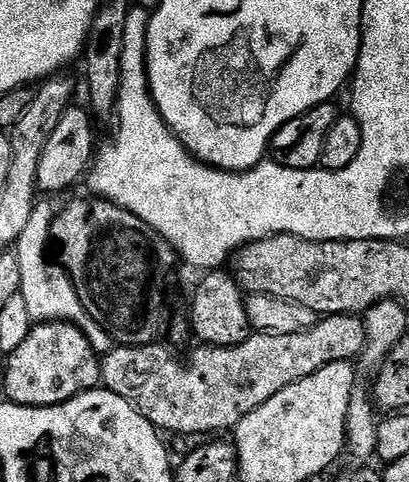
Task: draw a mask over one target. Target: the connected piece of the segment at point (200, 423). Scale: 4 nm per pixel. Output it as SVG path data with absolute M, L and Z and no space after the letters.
M361 315L327 316L319 319L312 330L300 334L251 334L248 342L231 348L195 347L195 352L187 360L170 356L165 343L155 342L144 346L114 346L101 357L102 384L112 394L120 394L133 408L140 410L144 418L155 428L166 432L179 432L182 436L198 436L201 432L226 434L238 427L240 421L248 418L252 410L264 406L268 398L276 398L284 386L292 386L316 370L324 370L332 362L357 361L364 350L366 341L366 321Z

